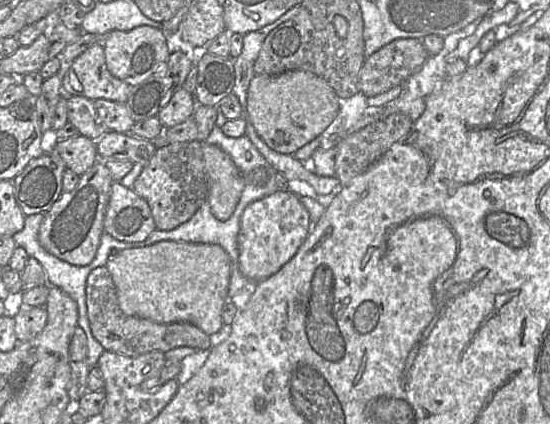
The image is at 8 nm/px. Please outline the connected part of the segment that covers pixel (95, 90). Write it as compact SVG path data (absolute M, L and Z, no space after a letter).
M102 38L70 63L63 76L62 90L68 96L125 103L130 85L107 69Z

